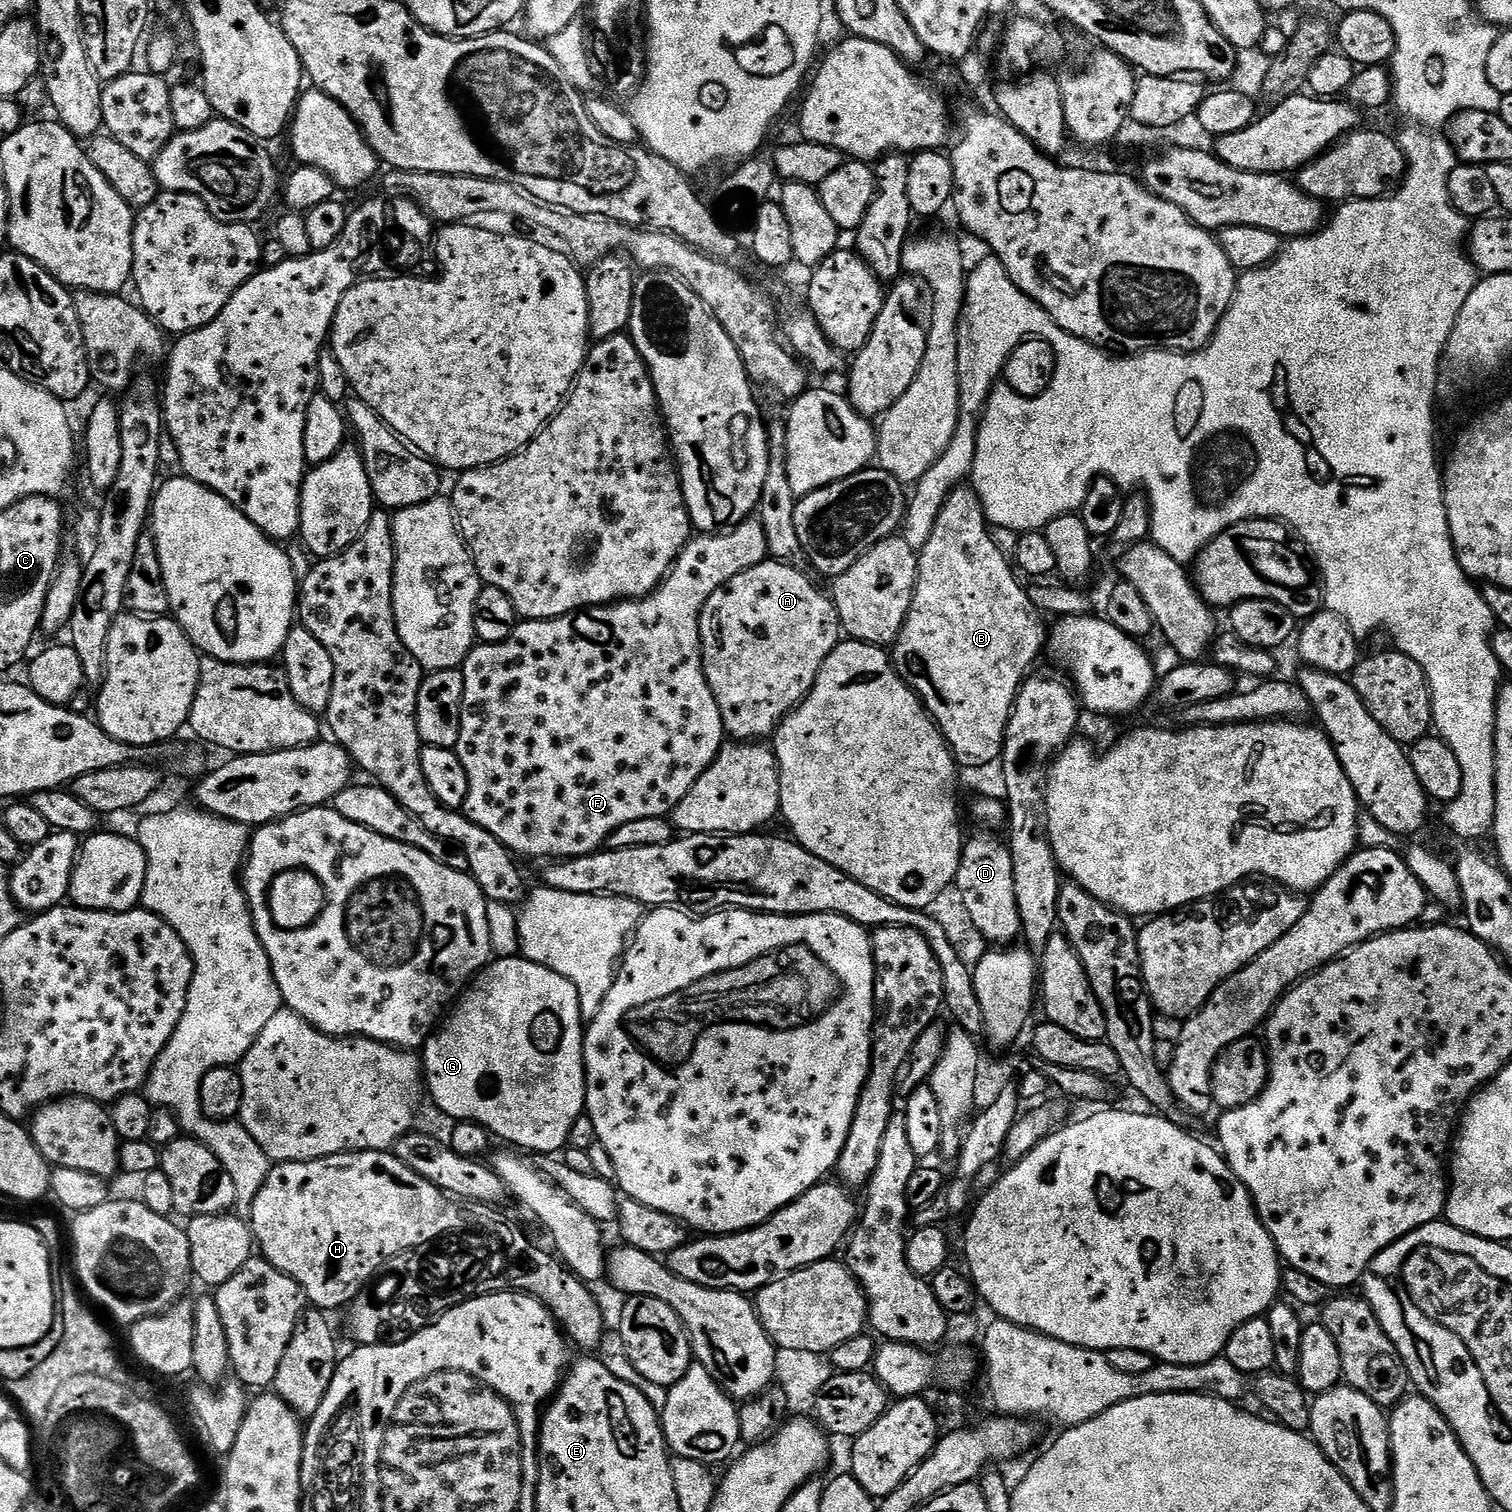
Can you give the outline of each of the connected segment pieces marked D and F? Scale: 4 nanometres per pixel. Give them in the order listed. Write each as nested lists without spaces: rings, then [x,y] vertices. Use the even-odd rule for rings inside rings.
[[[976,836],[973,840],[972,837],[965,839],[964,852],[960,855],[960,865],[954,883],[963,895],[964,905],[981,939],[992,946],[1012,946],[1021,939],[1023,926],[1014,888],[1014,864],[1011,862],[1009,845],[1003,839],[1000,841],[996,836]]]
[[[749,518],[739,524],[735,532],[693,535],[682,554],[678,554],[668,577],[649,596],[638,600],[621,600],[599,608],[585,608],[553,620],[524,620],[517,623],[514,634],[506,642],[477,643],[462,665],[462,718],[454,749],[458,758],[462,758],[462,766],[466,766],[466,778],[470,778],[470,794],[464,803],[463,815],[470,822],[482,826],[482,830],[490,830],[490,834],[494,834],[494,838],[498,838],[498,842],[505,844],[517,857],[573,858],[601,851],[614,832],[628,822],[638,822],[638,818],[668,816],[673,812],[678,802],[690,794],[694,782],[702,778],[726,743],[722,714],[718,710],[718,702],[714,702],[714,694],[704,673],[700,653],[700,615],[714,590],[726,586],[726,582],[742,574],[742,570],[750,570],[767,559],[766,530],[762,530],[759,519]]]

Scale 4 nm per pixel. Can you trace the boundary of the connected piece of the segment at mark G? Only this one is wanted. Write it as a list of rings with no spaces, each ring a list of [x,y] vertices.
[[[513,954],[513,956],[504,956],[499,960],[499,958],[493,959],[491,963],[487,965],[473,979],[472,983],[464,989],[462,993],[462,998],[457,999],[454,1007],[447,1013],[446,1019],[437,1027],[436,1031],[433,1032],[432,1036],[426,1041],[422,1049],[422,1076],[426,1081],[426,1092],[432,1095],[432,1100],[445,1112],[446,1115],[452,1119],[452,1122],[471,1122],[474,1124],[480,1124],[482,1127],[488,1129],[489,1133],[493,1137],[501,1136],[505,1140],[505,1145],[515,1146],[517,1149],[529,1148],[530,1151],[536,1152],[535,1154],[556,1154],[561,1151],[568,1144],[568,1135],[570,1130],[574,1126],[574,1122],[581,1114],[585,1111],[586,1105],[584,1103],[584,1034],[586,1031],[586,1021],[582,1018],[580,1013],[580,999],[578,998],[578,990],[574,990],[574,982],[570,982],[566,978],[562,978],[562,974],[554,974],[554,970],[550,970],[546,966],[538,966],[538,962],[530,962],[524,959],[523,956],[519,954]]]

